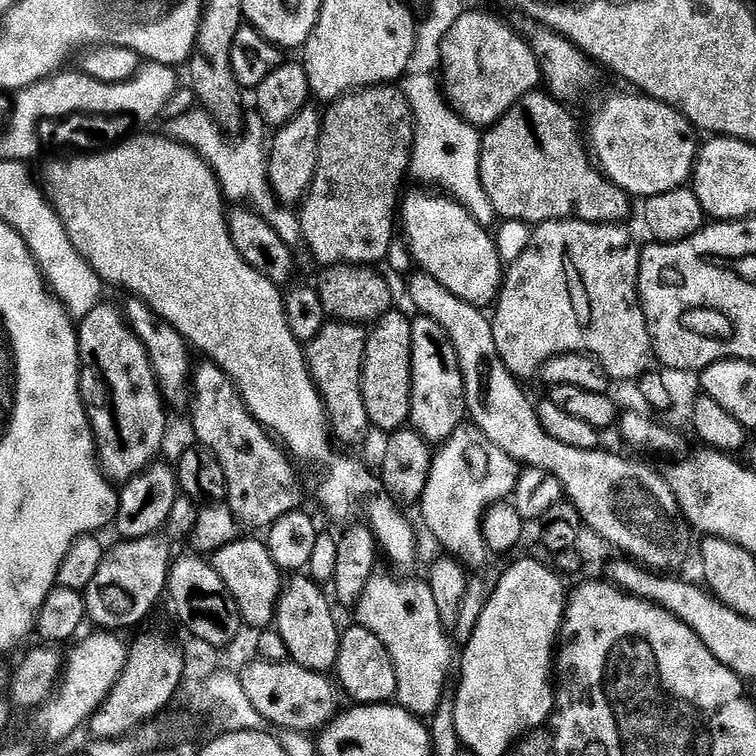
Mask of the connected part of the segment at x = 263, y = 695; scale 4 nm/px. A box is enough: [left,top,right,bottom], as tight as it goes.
[239,658,337,734]

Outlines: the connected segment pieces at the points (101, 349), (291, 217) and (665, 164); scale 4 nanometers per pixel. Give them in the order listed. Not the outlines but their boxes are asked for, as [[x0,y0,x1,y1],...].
[[78,302,168,482],[166,106,304,249],[590,95,697,198]]

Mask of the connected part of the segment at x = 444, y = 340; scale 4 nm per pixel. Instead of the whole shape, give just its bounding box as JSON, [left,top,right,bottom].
[410,320,466,446]

